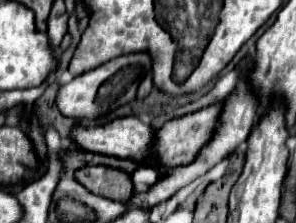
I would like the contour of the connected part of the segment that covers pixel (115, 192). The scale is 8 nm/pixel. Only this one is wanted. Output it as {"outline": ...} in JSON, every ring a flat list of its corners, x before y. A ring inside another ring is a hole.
{"outline":[[105,165,97,167,83,167,75,171,77,181,87,187,91,193,127,203,133,197,133,179,129,173]]}

